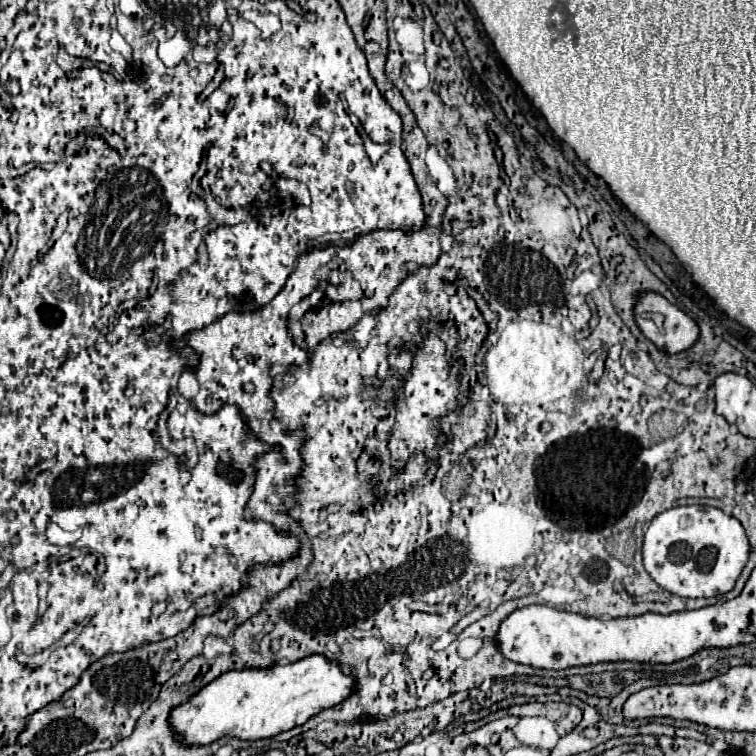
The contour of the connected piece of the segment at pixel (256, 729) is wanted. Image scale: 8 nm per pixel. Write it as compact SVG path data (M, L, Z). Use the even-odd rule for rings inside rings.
M321 654L293 664L275 664L265 670L229 670L201 688L187 704L171 710L171 726L187 744L211 744L223 736L241 740L271 738L283 730L305 724L317 712L345 700L355 682L343 674L339 664Z

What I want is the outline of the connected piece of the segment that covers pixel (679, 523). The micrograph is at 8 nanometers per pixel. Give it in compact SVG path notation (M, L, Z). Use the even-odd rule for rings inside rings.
M679 506L657 514L643 540L643 564L667 592L685 598L709 598L733 590L749 558L749 540L741 522L713 506Z

